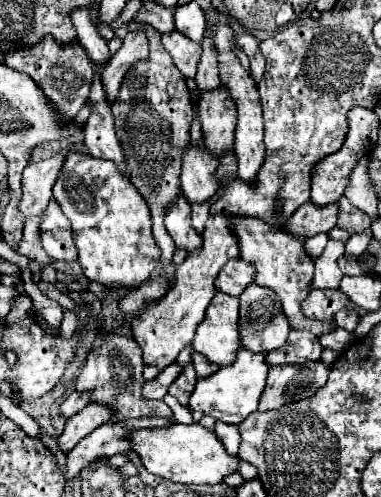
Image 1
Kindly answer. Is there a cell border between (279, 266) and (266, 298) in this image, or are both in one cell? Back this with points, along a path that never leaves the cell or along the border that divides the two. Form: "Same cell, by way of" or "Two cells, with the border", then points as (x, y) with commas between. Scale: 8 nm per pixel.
Two cells, with the border (255, 283), (262, 287), (269, 287), (278, 295), (284, 315), (288, 318), (291, 328)

